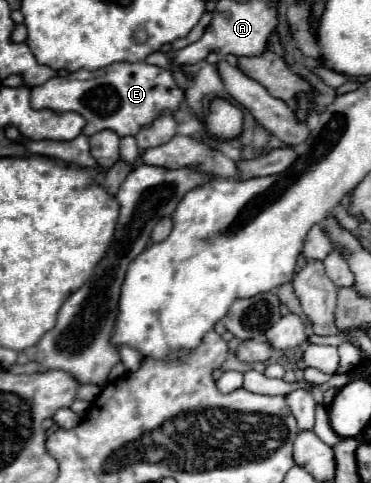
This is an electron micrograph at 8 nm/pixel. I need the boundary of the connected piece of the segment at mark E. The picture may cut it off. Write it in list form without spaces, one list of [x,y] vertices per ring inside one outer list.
[[[113,63],[97,71],[75,71],[65,77],[53,77],[47,83],[31,89],[31,107],[33,109],[51,109],[57,113],[75,111],[87,125],[83,135],[91,137],[103,129],[117,133],[119,137],[137,135],[141,127],[149,127],[161,111],[177,111],[183,101],[183,89],[175,83],[171,71],[141,63]]]

